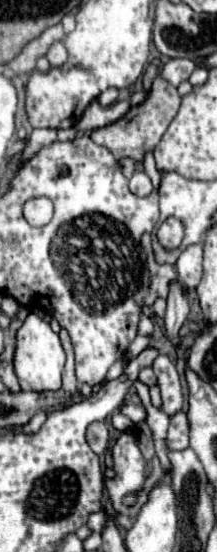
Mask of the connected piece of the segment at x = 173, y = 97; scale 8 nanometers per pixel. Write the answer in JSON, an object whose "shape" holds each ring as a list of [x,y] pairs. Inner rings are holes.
{"shape":[[[157,77],[153,81],[153,87],[147,95],[147,99],[137,105],[137,107],[131,107],[119,121],[107,125],[107,127],[101,127],[101,129],[95,129],[91,133],[91,139],[97,143],[97,145],[103,145],[107,147],[113,157],[117,159],[117,155],[127,155],[131,157],[133,161],[137,163],[143,163],[147,151],[153,151],[155,145],[161,141],[163,133],[167,131],[169,123],[173,121],[173,117],[177,115],[179,111],[179,105],[181,105],[181,95],[177,93],[177,89],[173,85],[169,85],[165,79]]]}

